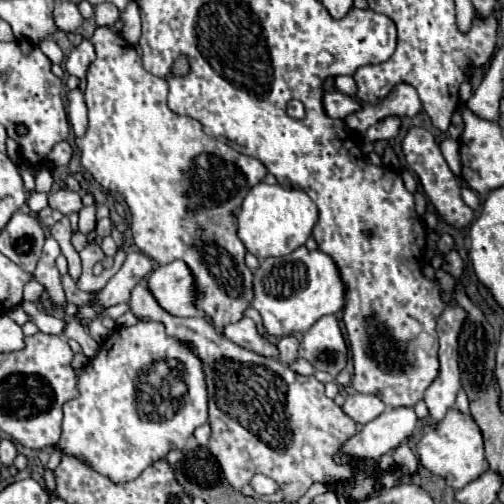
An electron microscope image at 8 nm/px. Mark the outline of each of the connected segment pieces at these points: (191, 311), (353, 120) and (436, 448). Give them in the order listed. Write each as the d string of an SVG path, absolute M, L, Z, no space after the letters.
M175 260L147 276L147 286L157 304L173 316L203 316L195 308L195 284L185 262Z
M397 84L389 96L377 104L365 104L361 112L349 114L343 122L347 130L365 132L369 126L373 126L377 120L383 120L387 116L415 116L423 108L419 94L409 84Z
M449 408L447 416L443 420L439 420L439 422L429 420L425 424L425 434L417 442L417 456L429 472L445 478L445 482L453 490L463 488L467 482L475 480L477 476L481 476L481 472L485 472L489 468L489 464L483 456L481 430L477 428L471 414L465 414L457 408Z

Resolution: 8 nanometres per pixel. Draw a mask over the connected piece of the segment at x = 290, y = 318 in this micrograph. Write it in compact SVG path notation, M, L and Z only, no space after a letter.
M305 246L297 252L281 258L261 260L255 274L255 300L253 308L259 310L263 326L273 336L303 334L321 316L335 314L345 308L345 282L331 256L321 250L307 250Z

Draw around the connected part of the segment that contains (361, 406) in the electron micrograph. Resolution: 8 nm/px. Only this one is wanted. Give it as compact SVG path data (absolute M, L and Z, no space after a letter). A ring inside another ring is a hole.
M353 394L345 400L343 412L359 424L367 424L385 410L385 404L373 394Z

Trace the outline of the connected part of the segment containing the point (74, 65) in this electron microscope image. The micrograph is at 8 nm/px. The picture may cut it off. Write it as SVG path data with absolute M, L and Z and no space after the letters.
M84 39L77 48L73 48L73 52L70 53L64 63L67 74L73 74L79 78L79 89L82 93L86 88L87 68L89 68L93 58L96 58L94 47L88 39Z

